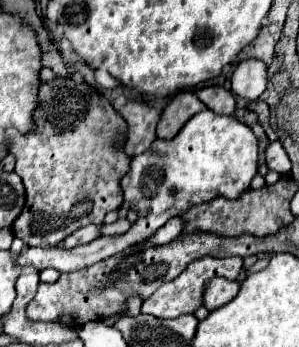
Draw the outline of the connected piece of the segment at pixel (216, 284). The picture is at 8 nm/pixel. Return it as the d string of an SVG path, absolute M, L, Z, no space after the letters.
M214 277L206 283L204 287L204 305L208 311L214 311L222 305L226 305L228 301L232 301L238 293L240 283L238 281L230 281L224 277Z

